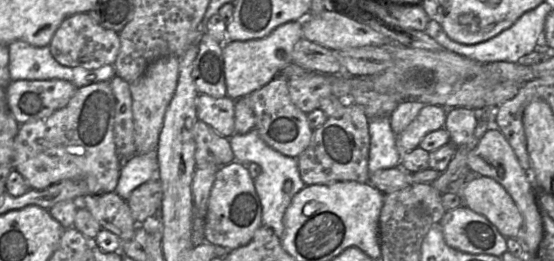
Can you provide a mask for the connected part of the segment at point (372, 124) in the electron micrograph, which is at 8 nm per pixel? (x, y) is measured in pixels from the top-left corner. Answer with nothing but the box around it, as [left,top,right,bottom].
[368,117,403,172]

